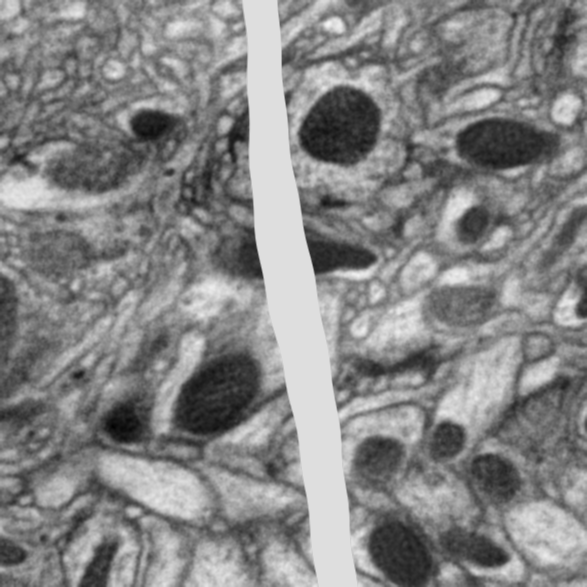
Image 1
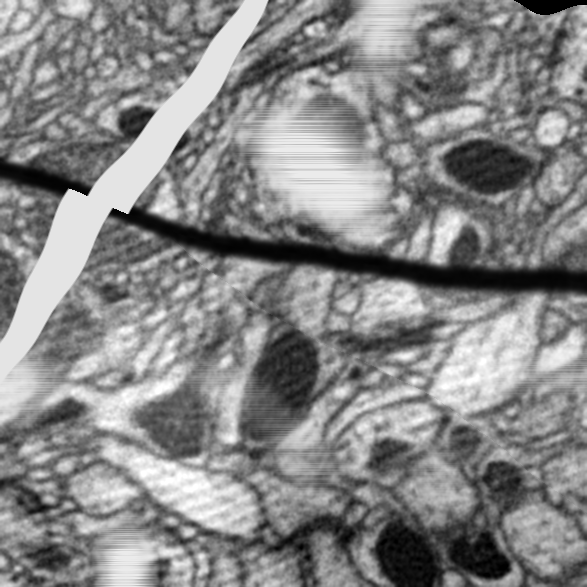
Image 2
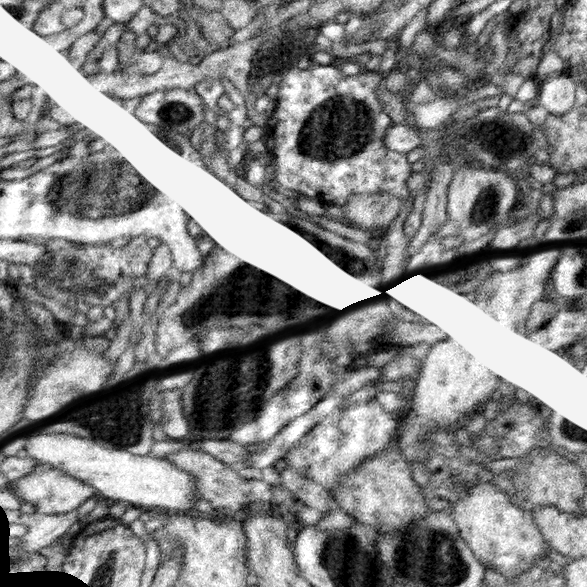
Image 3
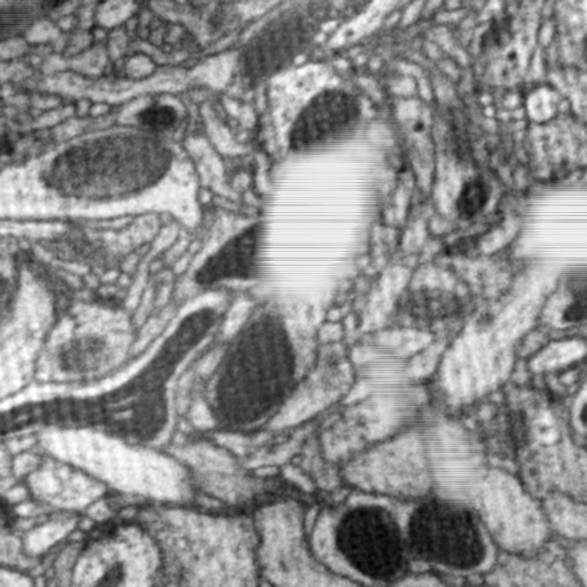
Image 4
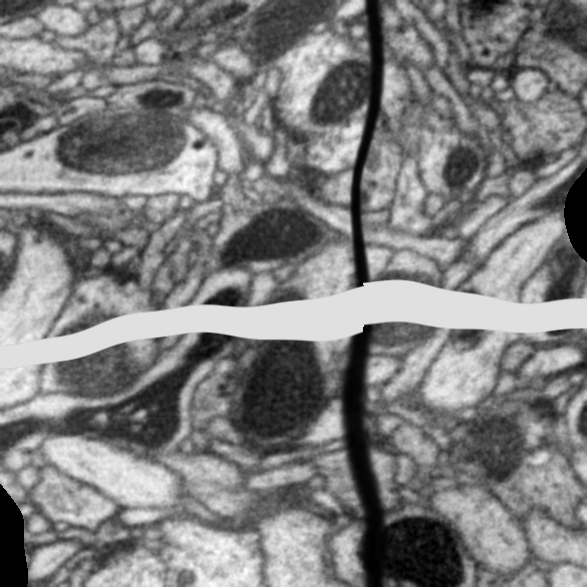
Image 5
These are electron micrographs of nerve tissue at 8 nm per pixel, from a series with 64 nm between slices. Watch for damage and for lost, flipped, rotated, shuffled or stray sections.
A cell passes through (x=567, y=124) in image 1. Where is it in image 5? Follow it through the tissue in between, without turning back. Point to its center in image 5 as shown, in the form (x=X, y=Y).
(x=530, y=85)

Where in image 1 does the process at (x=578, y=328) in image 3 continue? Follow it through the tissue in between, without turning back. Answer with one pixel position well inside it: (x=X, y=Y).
(x=535, y=378)

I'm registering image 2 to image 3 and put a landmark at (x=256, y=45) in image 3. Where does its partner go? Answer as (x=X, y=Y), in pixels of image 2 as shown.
(x=245, y=56)

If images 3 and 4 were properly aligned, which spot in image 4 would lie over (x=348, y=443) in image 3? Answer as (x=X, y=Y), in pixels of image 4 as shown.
(x=366, y=435)

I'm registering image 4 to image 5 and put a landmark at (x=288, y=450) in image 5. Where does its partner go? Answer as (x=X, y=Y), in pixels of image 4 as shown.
(x=267, y=431)

